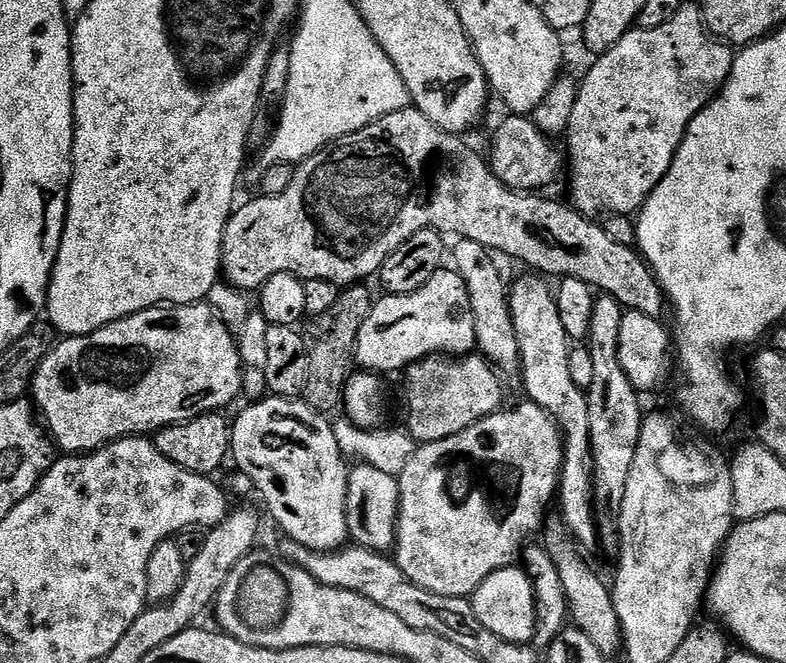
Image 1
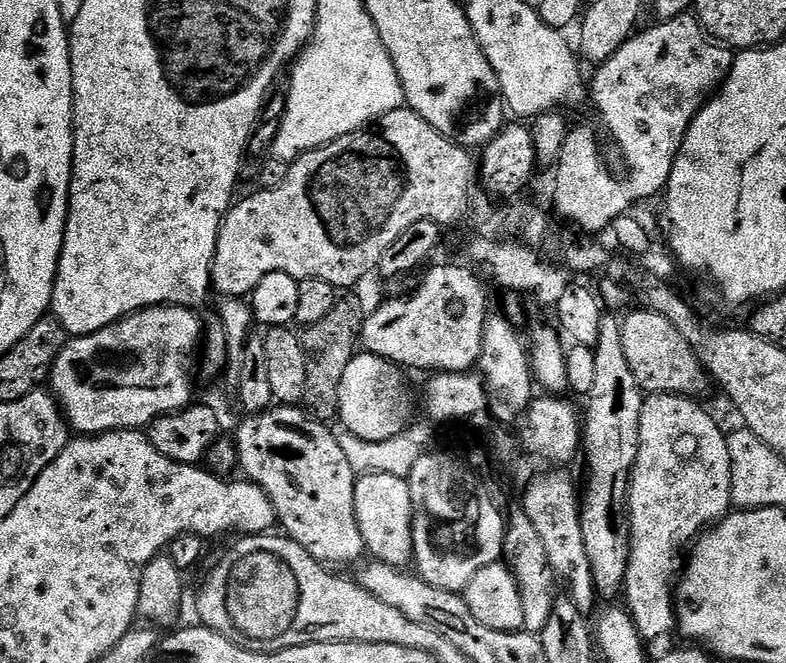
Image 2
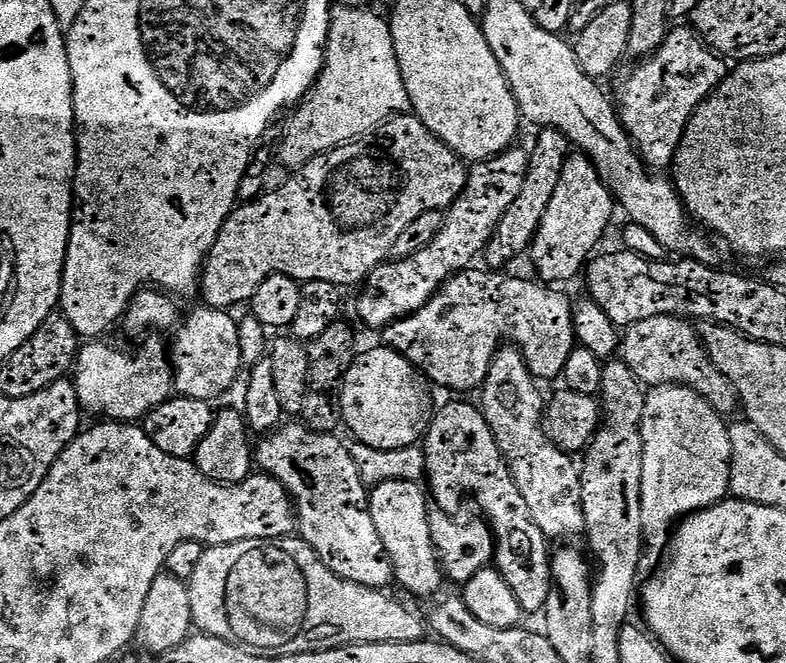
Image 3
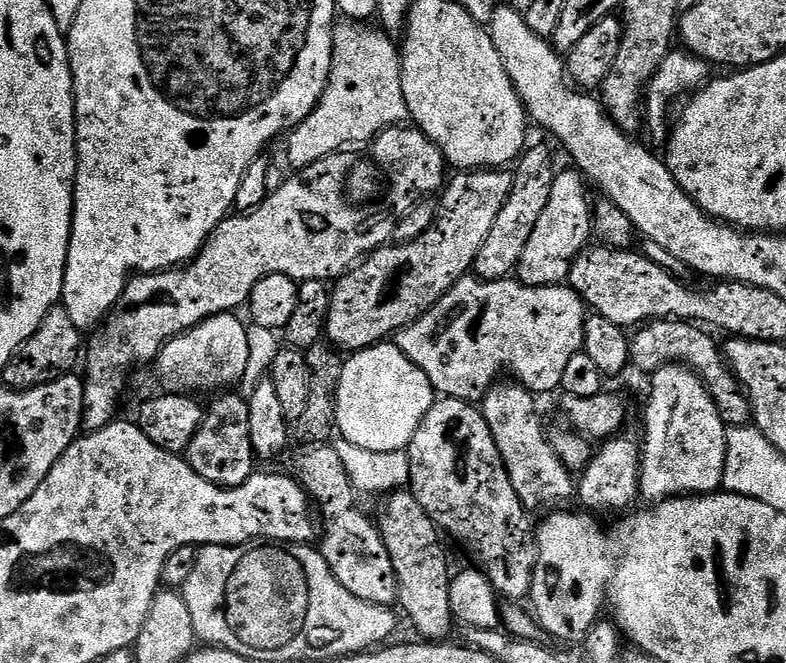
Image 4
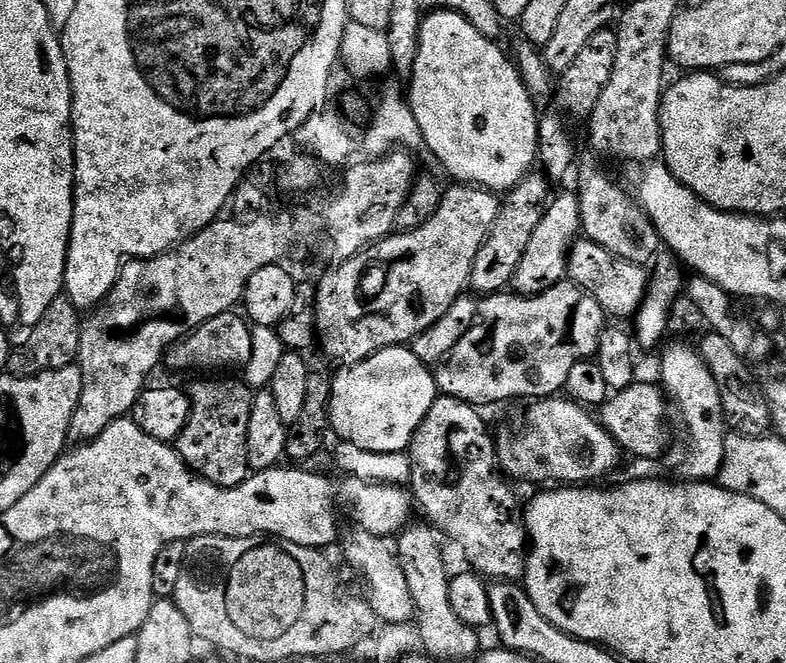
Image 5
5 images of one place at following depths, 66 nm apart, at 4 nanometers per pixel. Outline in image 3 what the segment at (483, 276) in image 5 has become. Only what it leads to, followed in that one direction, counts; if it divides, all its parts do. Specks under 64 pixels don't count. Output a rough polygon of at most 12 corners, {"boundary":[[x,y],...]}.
{"boundary":[[540,128],[526,182],[482,260],[507,269],[525,255],[562,179],[566,134]]}

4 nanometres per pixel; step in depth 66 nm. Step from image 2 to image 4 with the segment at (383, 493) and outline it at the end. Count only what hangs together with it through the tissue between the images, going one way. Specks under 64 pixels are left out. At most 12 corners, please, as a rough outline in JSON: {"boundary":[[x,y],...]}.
{"boundary":[[410,490],[378,527],[399,607],[428,642],[449,639],[452,576],[442,533]]}

